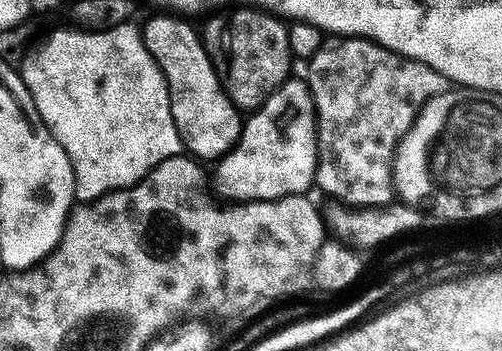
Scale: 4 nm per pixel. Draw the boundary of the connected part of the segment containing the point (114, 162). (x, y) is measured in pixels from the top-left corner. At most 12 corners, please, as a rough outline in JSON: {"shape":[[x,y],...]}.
{"shape":[[134,23],[66,26],[24,55],[75,199],[180,155]]}

